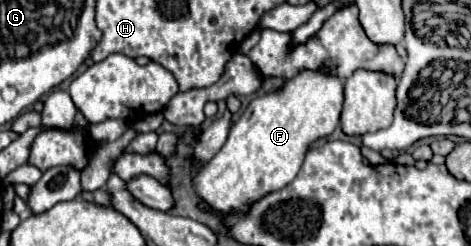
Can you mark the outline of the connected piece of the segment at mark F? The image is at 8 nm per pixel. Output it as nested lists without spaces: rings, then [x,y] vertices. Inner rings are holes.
[[[322,67],[316,71],[304,69],[292,79],[286,79],[280,89],[252,99],[242,117],[232,125],[224,147],[206,163],[206,167],[202,167],[194,175],[192,183],[198,197],[204,199],[212,209],[236,215],[244,213],[250,207],[250,203],[258,201],[266,193],[282,189],[296,177],[308,147],[318,139],[328,137],[338,127],[340,111],[342,111],[342,79],[338,75],[326,73]]]

